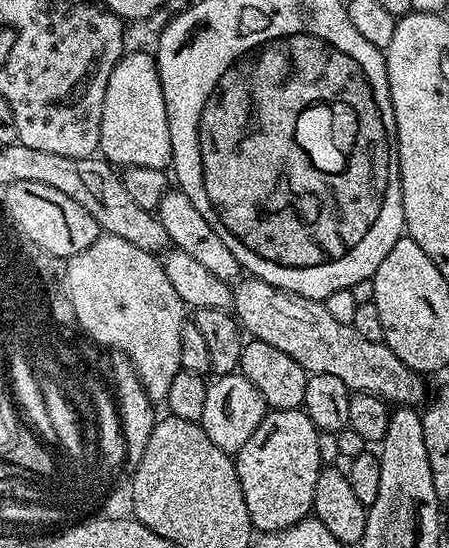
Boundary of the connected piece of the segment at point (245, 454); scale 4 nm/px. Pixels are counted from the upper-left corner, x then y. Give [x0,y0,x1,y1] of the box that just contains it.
[234,409,324,531]

